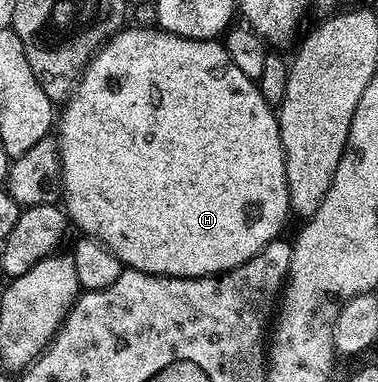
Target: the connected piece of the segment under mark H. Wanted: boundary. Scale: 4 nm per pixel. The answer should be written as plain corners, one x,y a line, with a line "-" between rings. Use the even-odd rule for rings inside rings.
123,28
111,37
87,67
78,83
76,95
71,96
61,110
60,148
62,150
62,192
64,212
71,222
82,228
87,237
102,241
114,252
127,269
144,271
157,277
212,277
227,273
240,263
248,263
265,245
279,240
286,216
291,216
288,195
288,175
286,156
280,139
277,112
265,101
259,86
228,55
221,40
197,41
187,37
177,37
160,28

